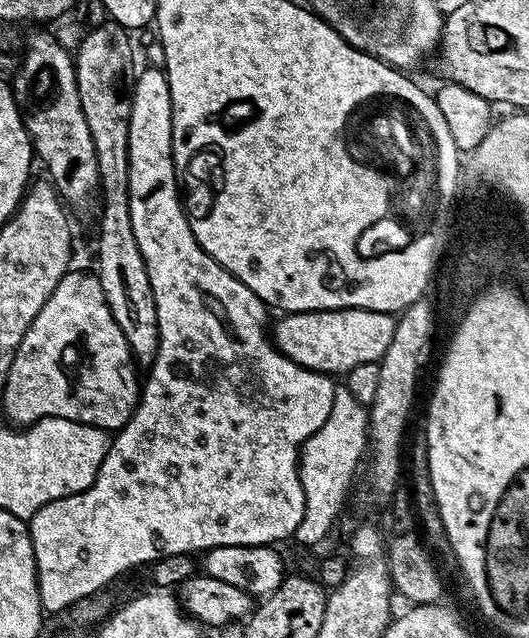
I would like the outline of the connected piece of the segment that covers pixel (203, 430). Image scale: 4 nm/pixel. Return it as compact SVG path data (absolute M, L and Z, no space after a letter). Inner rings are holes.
M161 67L146 68L137 73L133 82L133 104L130 120L130 210L132 230L143 255L151 280L152 294L155 295L156 318L160 326L160 346L154 359L153 368L149 369L150 381L140 388L138 407L130 416L130 421L117 429L110 441L110 449L98 471L98 477L92 486L83 492L48 502L36 514L30 517L28 527L32 546L35 550L35 565L38 568L38 584L42 607L47 613L66 612L74 603L101 593L105 584L113 582L117 576L125 574L129 568L138 568L141 564L150 566L162 557L170 555L205 554L211 548L220 546L248 546L249 544L277 545L277 540L290 540L300 526L304 514L304 490L300 471L300 453L302 444L332 414L332 402L336 387L335 377L324 372L313 372L288 358L280 351L262 327L266 324L267 305L244 282L240 282L220 262L216 262L196 242L190 229L190 220L186 216L184 200L180 195L180 180L174 170L174 143L172 142L172 98L165 71Z

